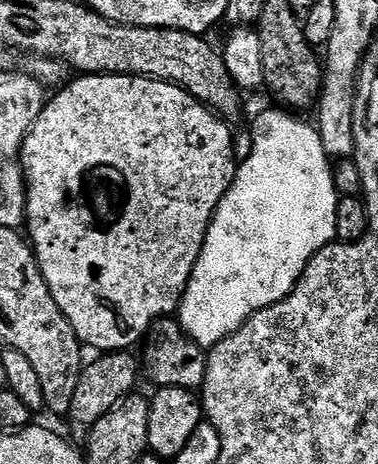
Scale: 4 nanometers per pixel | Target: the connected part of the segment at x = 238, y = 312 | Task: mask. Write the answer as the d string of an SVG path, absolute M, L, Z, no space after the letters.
M284 109L276 110L280 111L264 111L253 121L252 152L245 159L243 156L242 162L237 166L236 177L232 180L232 184L228 187L228 191L218 205L216 216L212 219L212 223L208 227L208 232L204 238L202 253L194 265L190 281L186 285L183 297L180 299L178 308L180 328L186 332L189 339L193 339L199 347L205 349L211 349L214 345L218 345L218 341L233 335L254 313L258 313L262 309L266 309L270 305L274 305L286 298L294 289L294 285L300 280L300 274L306 269L306 265L310 260L336 239L336 205L338 202L336 177L333 164L330 162L330 156L328 156L326 149L322 145L320 132L313 124L311 127L310 124L303 123L300 119L295 119L295 117L300 118L295 114L289 113Z

